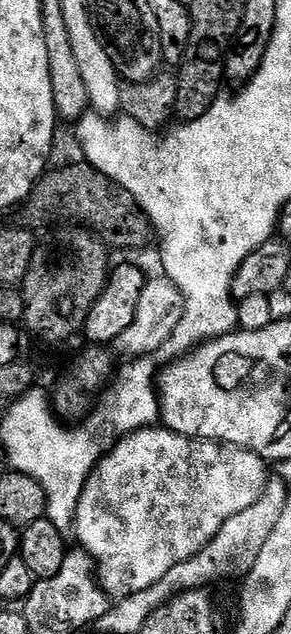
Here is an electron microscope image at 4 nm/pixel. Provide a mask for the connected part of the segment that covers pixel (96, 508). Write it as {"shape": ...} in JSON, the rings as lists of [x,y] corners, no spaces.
{"shape":[[[140,427],[117,441],[109,453],[100,457],[88,477],[74,522],[76,537],[84,544],[83,552],[98,566],[99,584],[121,599],[158,583],[176,564],[198,555],[228,519],[259,499],[270,473],[264,470],[266,462],[249,449],[198,441],[163,427]]]}

